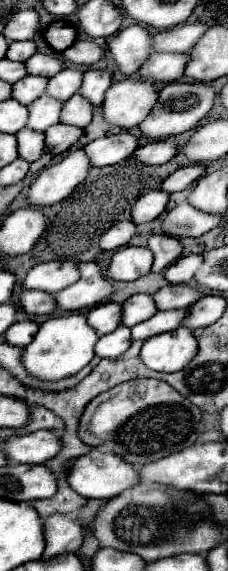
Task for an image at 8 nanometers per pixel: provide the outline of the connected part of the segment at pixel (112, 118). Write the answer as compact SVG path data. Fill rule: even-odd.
M123 78L121 82L115 82L103 102L103 116L109 124L121 126L125 130L135 128L147 118L151 108L157 102L157 88L153 82L147 82L143 78Z

